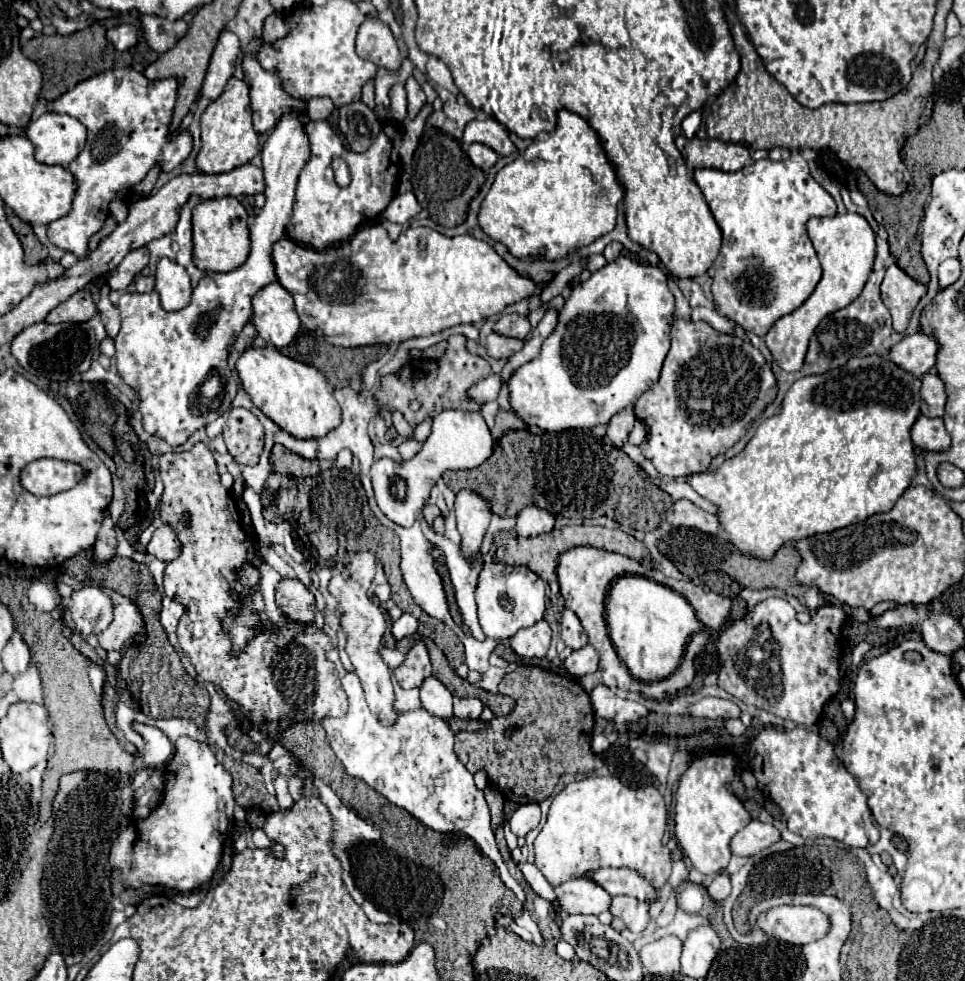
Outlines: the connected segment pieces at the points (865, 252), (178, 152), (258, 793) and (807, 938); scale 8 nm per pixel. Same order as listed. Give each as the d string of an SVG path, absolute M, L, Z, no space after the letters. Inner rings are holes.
M858 213L834 215L834 217L824 217L824 219L814 217L808 221L806 227L808 227L810 241L818 253L820 265L822 265L822 279L816 285L814 293L796 311L780 317L766 335L766 345L772 351L776 363L784 371L798 371L804 363L808 339L812 337L818 323L826 315L850 305L862 293L866 279L872 271L874 255L876 255L874 231L868 225L868 221Z
M122 67L84 79L54 101L56 113L76 117L88 129L86 147L76 161L68 165L78 181L72 211L48 225L48 237L56 247L84 259L90 251L90 237L102 229L102 223L110 215L108 205L112 199L124 201L128 189L132 191L154 165L160 165L164 173L170 173L188 159L194 147L192 135L180 129L170 133L176 89L178 81L174 77L150 81L144 73L132 67Z
M212 747L212 751L216 753L216 757L220 759L220 763L230 771L230 775L234 777L234 797L236 803L242 807L256 807L264 813L272 813L278 811L278 801L274 799L274 795L268 795L262 775L258 769L246 765L246 763L238 763L232 761L224 755L222 749ZM226 757L226 759L224 759Z
M774 907L760 917L758 925L764 933L774 935L786 943L802 945L820 939L828 931L828 917L814 907Z

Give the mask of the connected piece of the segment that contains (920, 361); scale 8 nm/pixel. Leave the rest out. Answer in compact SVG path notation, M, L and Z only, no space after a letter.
M914 333L892 345L888 357L894 365L902 367L904 371L922 377L924 373L928 373L930 367L936 365L936 351L938 351L936 339L924 333Z

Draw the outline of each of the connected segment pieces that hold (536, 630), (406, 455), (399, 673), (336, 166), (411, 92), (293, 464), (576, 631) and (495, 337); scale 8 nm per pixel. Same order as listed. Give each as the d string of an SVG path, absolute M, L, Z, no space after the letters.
M540 621L532 627L520 629L510 639L510 645L522 657L544 657L550 647L550 637L552 637L550 625L546 621Z
M406 439L404 443L398 445L398 451L400 451L402 459L412 459L420 449L422 449L422 445L416 439Z
M416 641L406 653L406 659L394 669L394 677L402 689L414 689L420 687L422 681L430 675L432 675L432 667L428 659L428 649L424 641Z
M335 157L332 160L332 168L336 183L340 187L346 187L350 184L350 171L344 165L344 161L340 161L340 157Z
M410 75L405 84L405 89L407 93L407 109L410 117L416 117L416 115L422 109L422 105L426 103L426 96L420 83Z
M274 445L272 447L270 469L272 469L272 473L290 475L290 477L308 477L308 475L318 475L320 473L318 459L314 459L314 461L300 459L298 455L292 455L282 445Z
M562 609L562 621L560 621L560 635L562 641L572 647L572 649L580 649L584 647L584 643L588 643L588 637L584 633L584 627L580 623L580 619L576 617L576 613L572 609Z
M490 333L486 341L486 351L494 359L508 359L512 353L520 351L522 345L524 345L522 339L512 339L512 337L504 337L498 333Z

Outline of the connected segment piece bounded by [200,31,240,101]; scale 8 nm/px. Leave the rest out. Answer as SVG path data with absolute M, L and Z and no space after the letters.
M222 31L218 45L214 49L214 55L210 59L210 67L206 71L202 91L200 91L204 97L214 101L222 95L226 81L234 75L234 65L238 55L240 55L238 37L232 35L232 31Z

